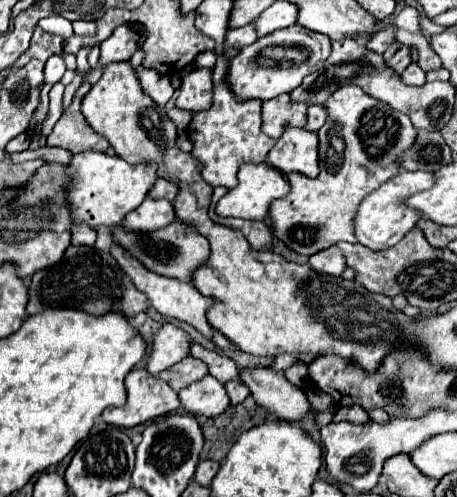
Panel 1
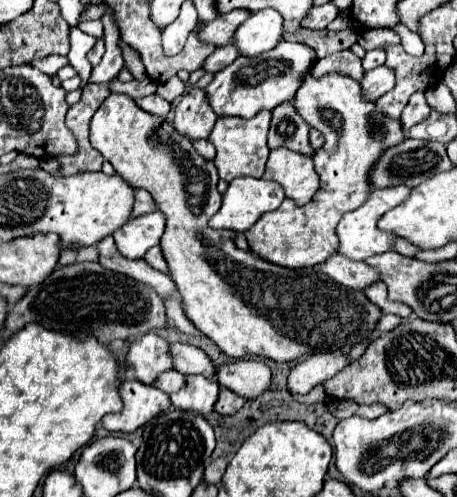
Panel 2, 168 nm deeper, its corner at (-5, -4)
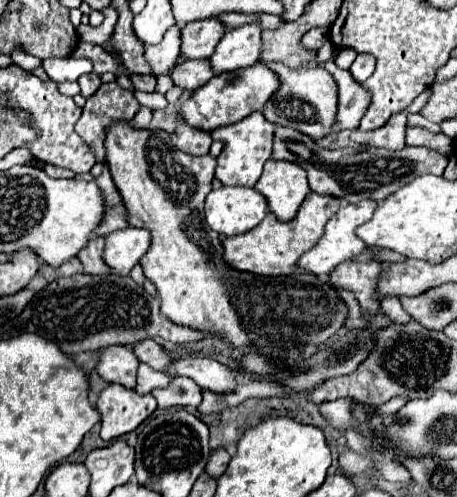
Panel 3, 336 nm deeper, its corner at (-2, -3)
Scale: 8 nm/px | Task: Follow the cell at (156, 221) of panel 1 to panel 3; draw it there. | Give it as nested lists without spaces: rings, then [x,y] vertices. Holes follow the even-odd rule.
[[[123,228],[105,238],[103,262],[113,274],[127,276],[149,248],[149,232],[143,228]]]

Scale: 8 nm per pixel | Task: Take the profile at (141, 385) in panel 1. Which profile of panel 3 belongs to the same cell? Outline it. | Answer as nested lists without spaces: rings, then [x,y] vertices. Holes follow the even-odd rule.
[[[109,384],[97,398],[97,410],[101,414],[101,438],[105,442],[115,440],[127,432],[133,432],[145,418],[157,408],[157,400],[151,394],[137,394],[121,384]]]

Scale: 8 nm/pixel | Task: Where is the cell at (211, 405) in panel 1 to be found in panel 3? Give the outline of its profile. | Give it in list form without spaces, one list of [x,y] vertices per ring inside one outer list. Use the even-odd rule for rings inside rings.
[[[173,378],[165,388],[157,388],[153,392],[159,408],[171,406],[197,406],[201,402],[201,388],[187,378]]]

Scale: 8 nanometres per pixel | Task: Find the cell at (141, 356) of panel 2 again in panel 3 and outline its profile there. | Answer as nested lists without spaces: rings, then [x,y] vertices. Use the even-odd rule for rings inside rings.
[[[109,346],[101,350],[95,372],[107,384],[123,384],[125,388],[135,388],[135,372],[139,360],[131,346]]]

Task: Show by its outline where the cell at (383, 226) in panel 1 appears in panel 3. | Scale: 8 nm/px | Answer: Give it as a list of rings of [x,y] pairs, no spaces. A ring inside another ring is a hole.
[[[361,200],[357,204],[343,204],[337,214],[325,224],[325,232],[321,236],[321,240],[317,242],[317,246],[309,252],[305,252],[299,262],[297,262],[297,268],[301,272],[309,272],[309,274],[315,274],[315,276],[327,276],[331,270],[335,270],[341,262],[347,262],[347,260],[353,260],[355,256],[359,256],[363,250],[365,250],[365,242],[361,242],[355,234],[355,230],[365,224],[367,220],[371,220],[373,216],[373,210],[377,208],[377,202],[373,200]]]

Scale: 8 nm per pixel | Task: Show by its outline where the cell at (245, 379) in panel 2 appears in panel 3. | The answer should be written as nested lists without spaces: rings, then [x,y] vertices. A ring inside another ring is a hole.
[[[179,358],[171,362],[171,366],[165,370],[171,378],[173,376],[187,376],[203,390],[211,392],[229,392],[235,388],[237,372],[233,372],[229,366],[211,360],[211,358]]]

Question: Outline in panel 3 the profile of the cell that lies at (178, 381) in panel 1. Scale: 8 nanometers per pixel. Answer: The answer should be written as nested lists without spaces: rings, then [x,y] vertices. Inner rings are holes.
[[[141,364],[137,368],[137,386],[135,390],[139,394],[149,394],[153,388],[161,388],[161,386],[167,386],[171,382],[169,376],[165,376],[165,372],[159,372],[159,370],[153,370],[151,366],[147,364]]]

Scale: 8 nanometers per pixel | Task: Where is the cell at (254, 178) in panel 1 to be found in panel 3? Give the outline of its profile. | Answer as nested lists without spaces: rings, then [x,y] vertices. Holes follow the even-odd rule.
[[[223,186],[211,190],[205,200],[207,224],[223,236],[237,236],[253,230],[267,212],[267,200],[255,188]]]

